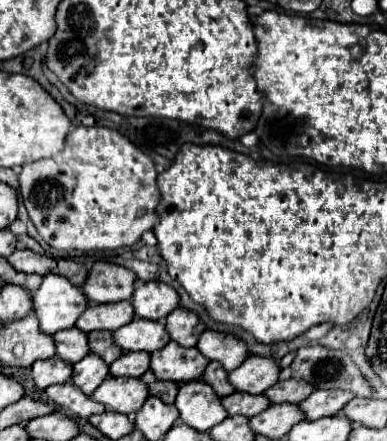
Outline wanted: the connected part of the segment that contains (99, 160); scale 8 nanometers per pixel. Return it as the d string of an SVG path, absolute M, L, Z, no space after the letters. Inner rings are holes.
M79 126L65 142L65 150L55 158L37 160L23 166L19 174L21 198L27 206L29 218L37 226L43 240L57 250L115 250L133 246L143 232L153 230L159 222L155 212L161 194L157 188L157 172L151 156L141 152L131 140L107 126Z

